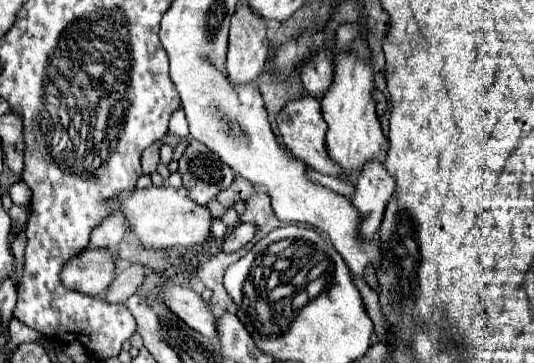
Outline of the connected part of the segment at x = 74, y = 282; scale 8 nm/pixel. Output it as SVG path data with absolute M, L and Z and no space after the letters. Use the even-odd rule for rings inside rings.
M86 248L64 264L60 278L70 290L100 296L114 280L114 258L104 248Z

